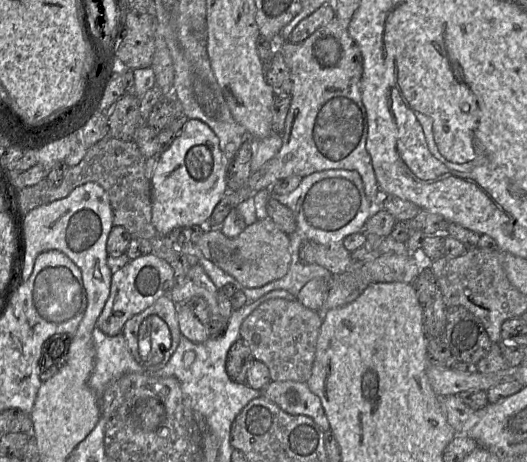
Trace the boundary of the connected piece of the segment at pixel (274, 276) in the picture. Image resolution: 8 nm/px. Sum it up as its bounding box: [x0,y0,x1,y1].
[195,216,291,288]

